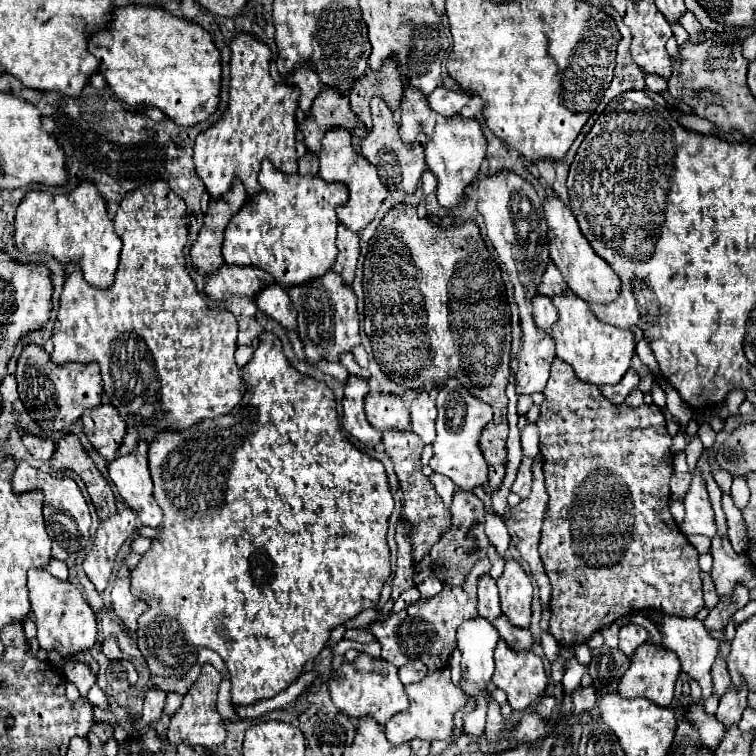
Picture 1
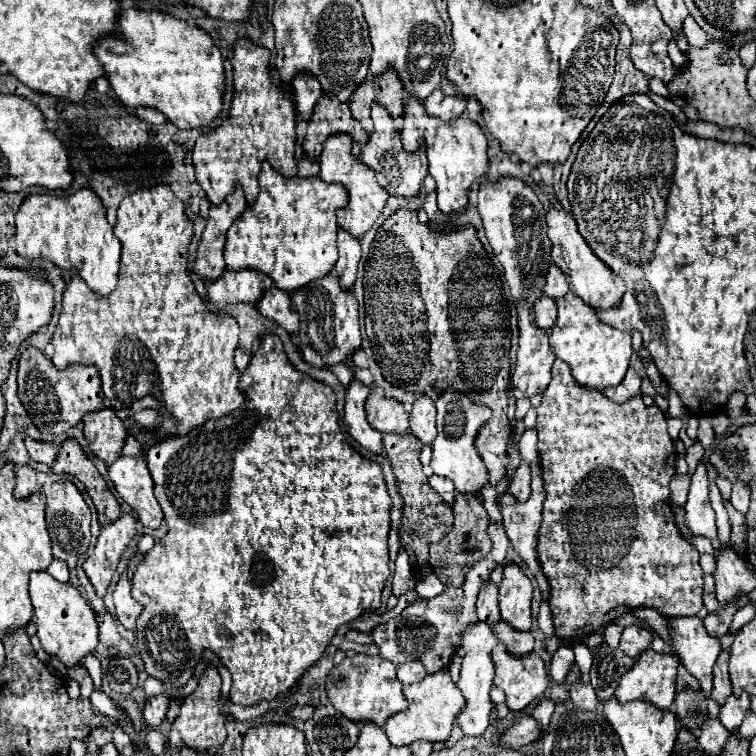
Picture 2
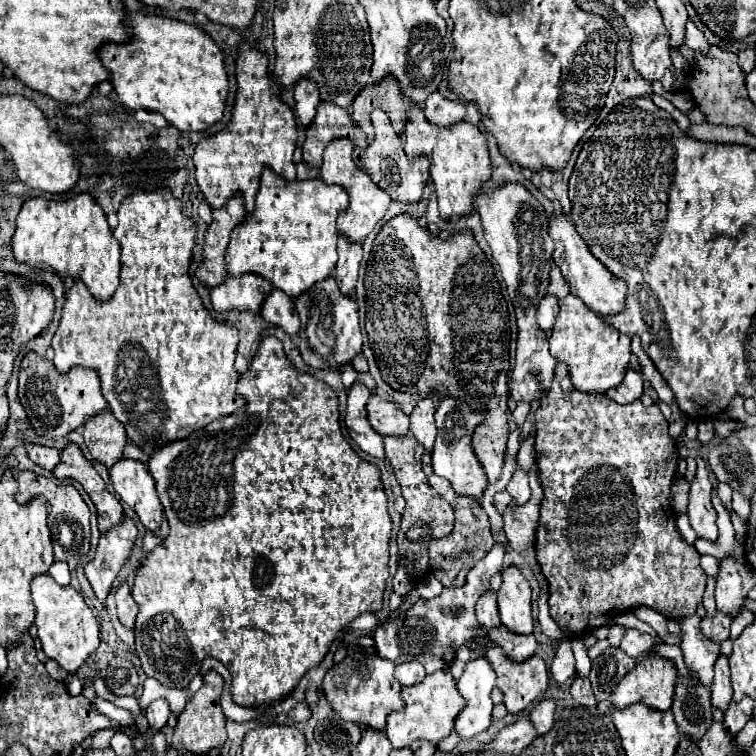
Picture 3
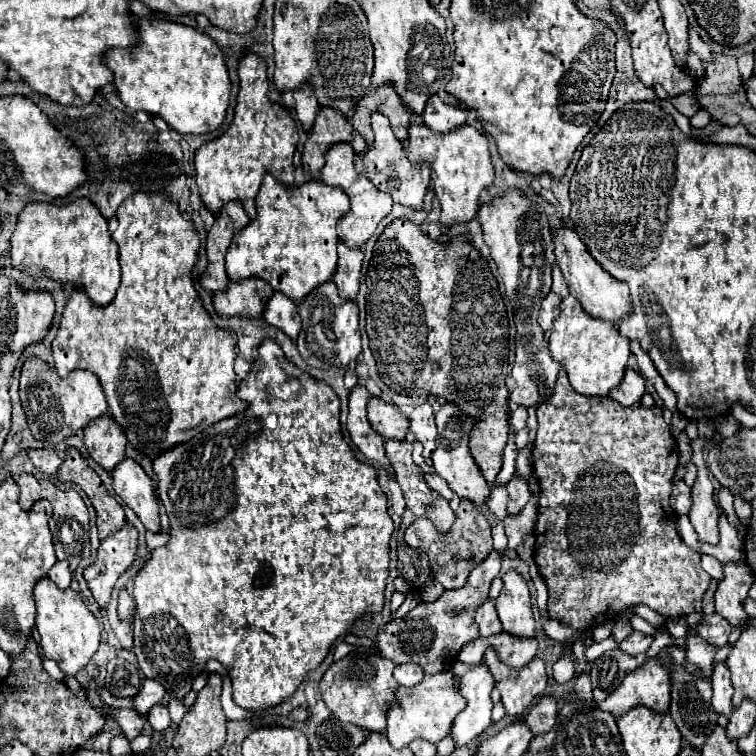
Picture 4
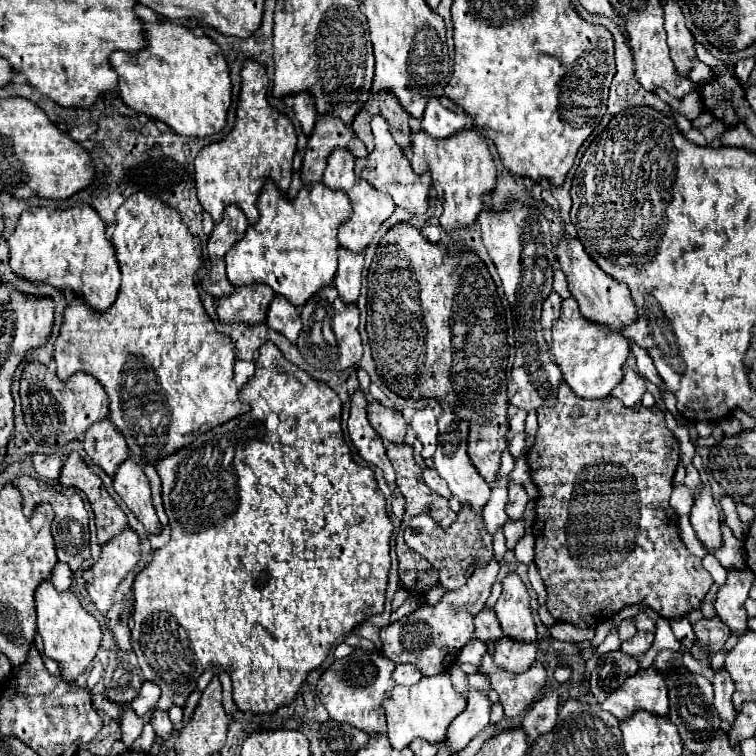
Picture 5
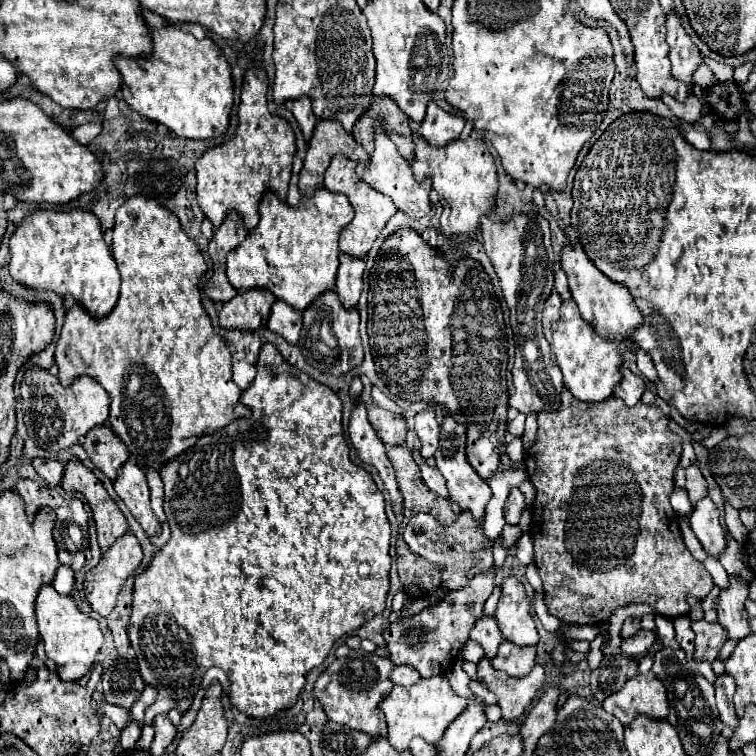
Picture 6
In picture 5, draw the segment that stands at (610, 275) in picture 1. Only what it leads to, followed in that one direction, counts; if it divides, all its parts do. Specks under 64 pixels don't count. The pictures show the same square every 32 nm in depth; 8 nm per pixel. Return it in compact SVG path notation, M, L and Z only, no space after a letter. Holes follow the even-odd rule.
M566 234L564 240L560 240L556 256L558 256L558 262L562 266L562 272L568 278L570 294L578 302L580 312L586 316L586 320L600 324L600 326L606 326L612 332L622 332L628 324L636 322L638 312L636 312L636 306L634 306L634 300L630 296L628 286L612 280L608 274L604 274L600 268L596 268L596 262L584 252L584 246L580 240L570 238Z

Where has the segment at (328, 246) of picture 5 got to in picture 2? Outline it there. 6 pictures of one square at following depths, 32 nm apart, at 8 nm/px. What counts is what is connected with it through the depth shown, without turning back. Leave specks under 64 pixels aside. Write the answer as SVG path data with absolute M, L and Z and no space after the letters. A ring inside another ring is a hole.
M266 162L262 164L258 182L260 182L260 194L254 206L246 208L246 212L228 230L228 240L226 240L226 250L224 250L226 268L234 272L258 270L270 276L276 288L292 294L332 272L338 260L336 212L338 208L344 208L348 204L348 192L340 184L326 184L320 178L298 178L298 176L284 178Z

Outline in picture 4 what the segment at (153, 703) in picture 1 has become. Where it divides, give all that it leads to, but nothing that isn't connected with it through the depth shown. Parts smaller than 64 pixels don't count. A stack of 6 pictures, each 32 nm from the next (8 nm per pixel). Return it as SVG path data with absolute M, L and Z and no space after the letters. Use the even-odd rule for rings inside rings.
M156 704L150 712L148 712L148 722L152 724L152 728L162 734L170 728L170 716L168 716L168 708L162 704Z

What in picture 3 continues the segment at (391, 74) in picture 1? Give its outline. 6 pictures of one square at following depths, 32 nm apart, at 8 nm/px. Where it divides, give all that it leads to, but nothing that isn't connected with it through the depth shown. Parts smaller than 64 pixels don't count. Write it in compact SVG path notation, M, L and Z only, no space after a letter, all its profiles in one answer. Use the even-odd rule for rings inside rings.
M386 78L376 86L366 86L364 92L360 92L354 100L352 122L364 130L368 144L372 142L372 122L370 122L372 108L384 110L392 124L396 122L404 124L404 120L408 120L406 100L394 78Z

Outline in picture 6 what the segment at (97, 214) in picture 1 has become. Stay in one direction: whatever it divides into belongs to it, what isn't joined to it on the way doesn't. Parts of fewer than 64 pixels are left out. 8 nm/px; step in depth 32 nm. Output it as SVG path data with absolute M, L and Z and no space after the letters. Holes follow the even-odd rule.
M86 210L30 212L10 238L10 276L34 290L50 290L62 298L72 296L94 318L104 318L116 306L120 272L104 242L98 218Z

